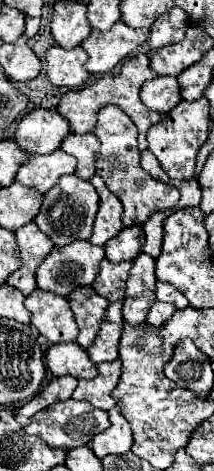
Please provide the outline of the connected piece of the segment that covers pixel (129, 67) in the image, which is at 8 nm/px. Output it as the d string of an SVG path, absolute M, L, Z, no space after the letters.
M136 54L132 56L130 60L126 60L122 66L120 66L120 72L116 76L104 76L104 78L98 78L96 82L80 88L80 90L70 90L62 96L60 104L58 104L58 112L70 122L70 132L72 134L86 134L94 128L96 124L96 114L102 106L108 106L108 104L116 104L120 106L130 118L132 122L136 124L138 132L142 134L142 140L138 140L138 148L140 150L146 150L148 148L148 142L146 142L146 132L152 124L160 122L160 114L158 112L152 112L148 110L142 100L140 100L140 88L146 80L152 80L156 78L158 74L152 72L150 64L148 64L148 56L146 54Z

